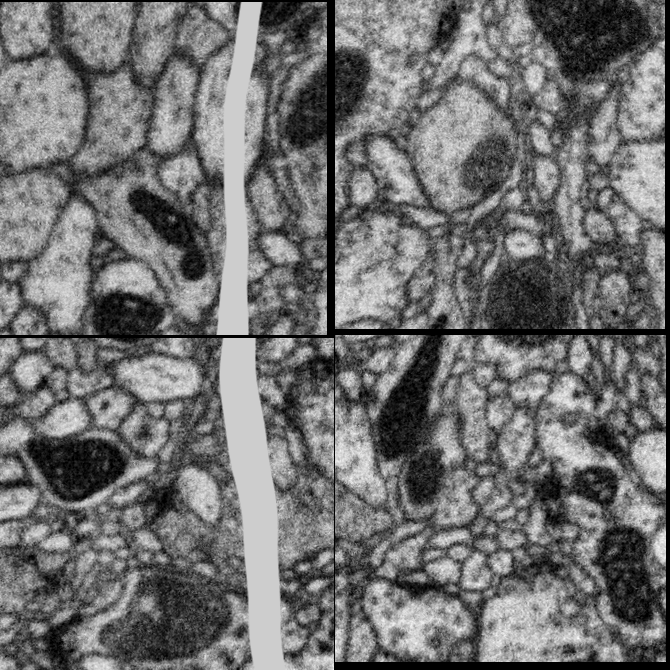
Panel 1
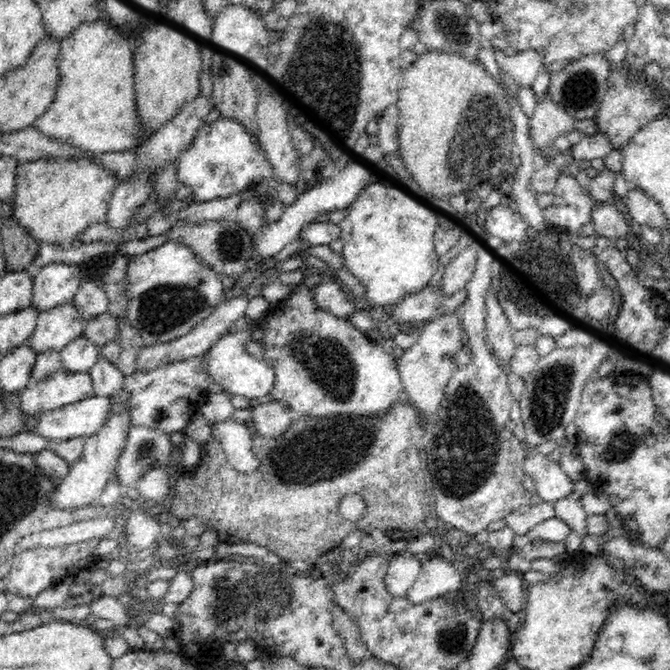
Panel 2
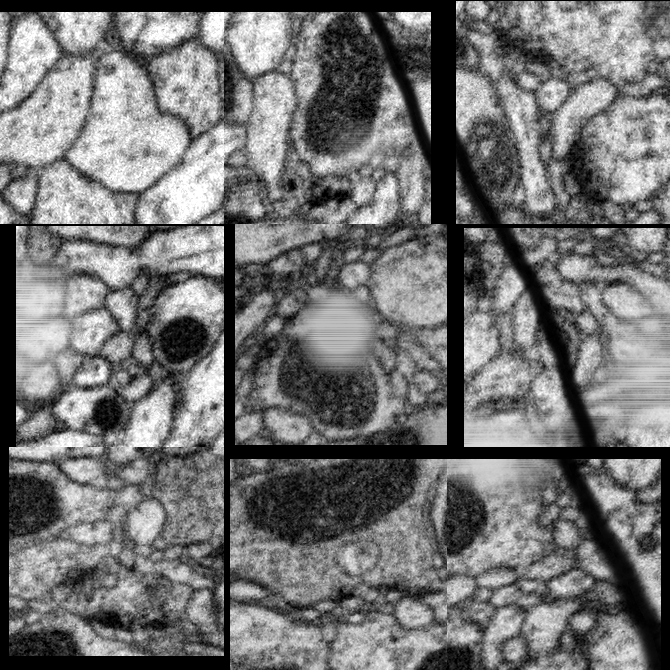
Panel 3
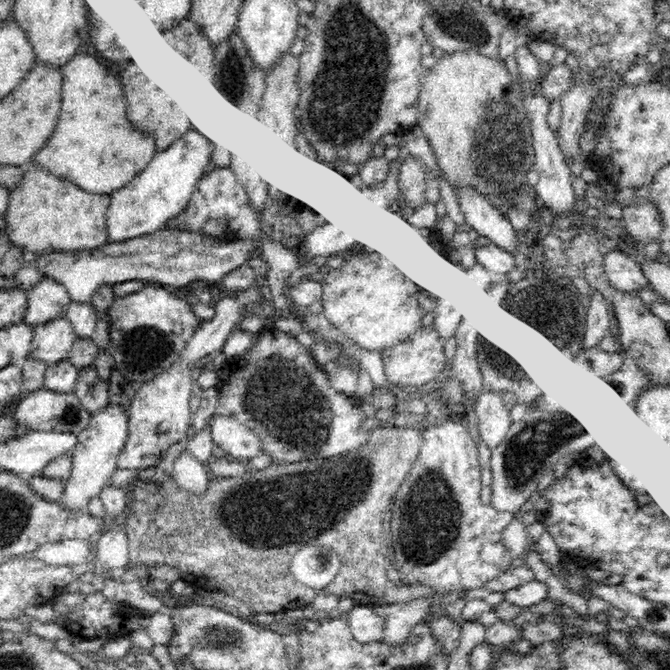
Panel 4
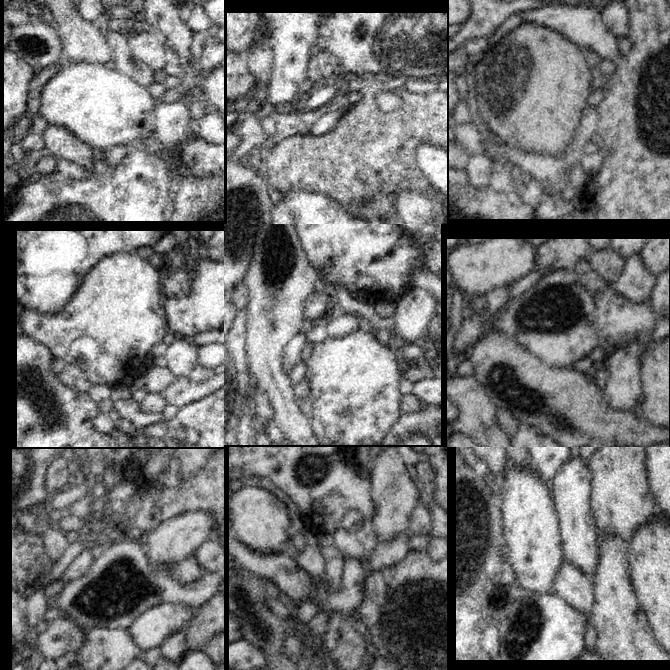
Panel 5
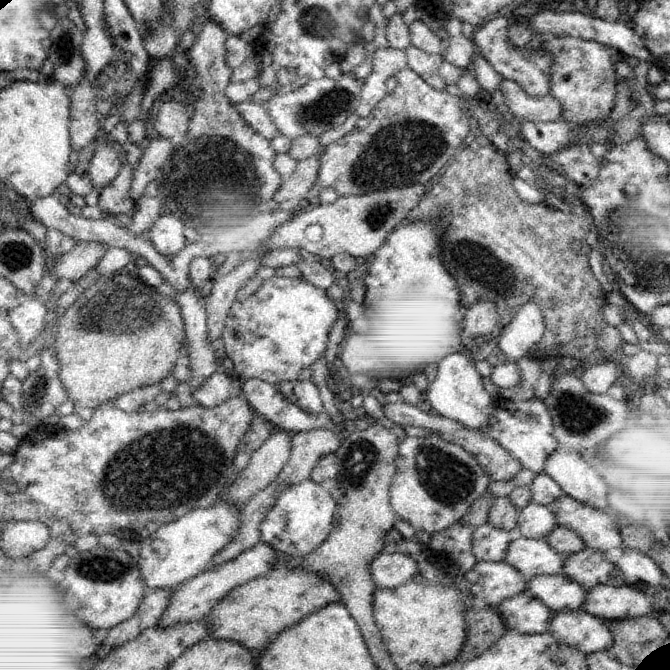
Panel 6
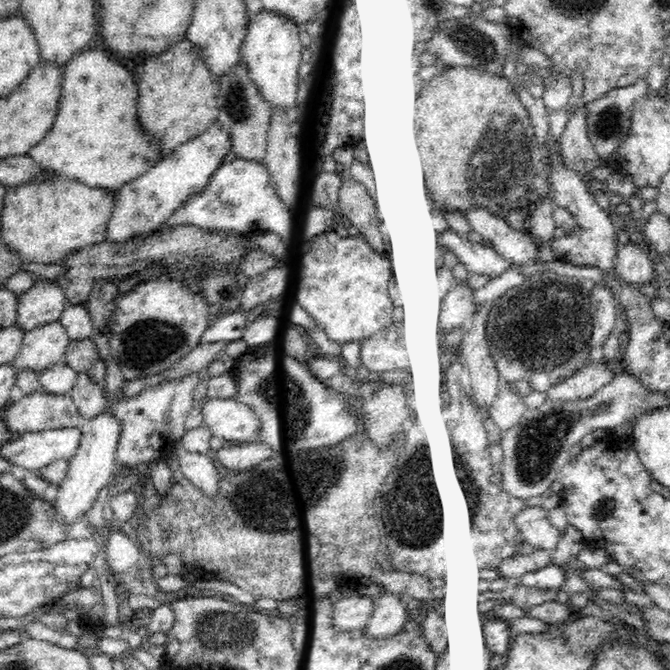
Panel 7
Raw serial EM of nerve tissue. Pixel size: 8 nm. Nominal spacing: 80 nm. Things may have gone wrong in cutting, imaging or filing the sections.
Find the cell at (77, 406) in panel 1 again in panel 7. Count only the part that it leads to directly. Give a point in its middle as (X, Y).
(33, 451)

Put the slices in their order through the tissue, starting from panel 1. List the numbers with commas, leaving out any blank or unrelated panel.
1, 5, 6, 2, 7, 4, 3

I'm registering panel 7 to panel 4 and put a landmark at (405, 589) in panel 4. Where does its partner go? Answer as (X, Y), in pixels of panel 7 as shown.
(398, 571)

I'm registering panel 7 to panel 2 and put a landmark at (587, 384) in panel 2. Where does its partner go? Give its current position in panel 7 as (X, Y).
(572, 445)

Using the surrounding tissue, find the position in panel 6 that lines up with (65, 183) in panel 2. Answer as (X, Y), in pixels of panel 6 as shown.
(398, 630)

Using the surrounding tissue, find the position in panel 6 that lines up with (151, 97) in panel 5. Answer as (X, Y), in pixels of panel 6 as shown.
(60, 191)

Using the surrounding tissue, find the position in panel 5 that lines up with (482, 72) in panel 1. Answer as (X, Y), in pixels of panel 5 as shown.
(537, 158)

